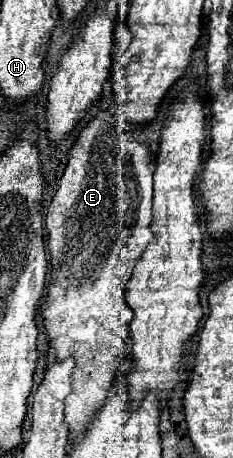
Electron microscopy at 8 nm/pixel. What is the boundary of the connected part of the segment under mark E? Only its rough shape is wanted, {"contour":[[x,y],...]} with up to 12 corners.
{"contour":[[101,111],[47,209],[43,323],[75,357],[69,439],[101,407],[153,235],[153,157]]}

